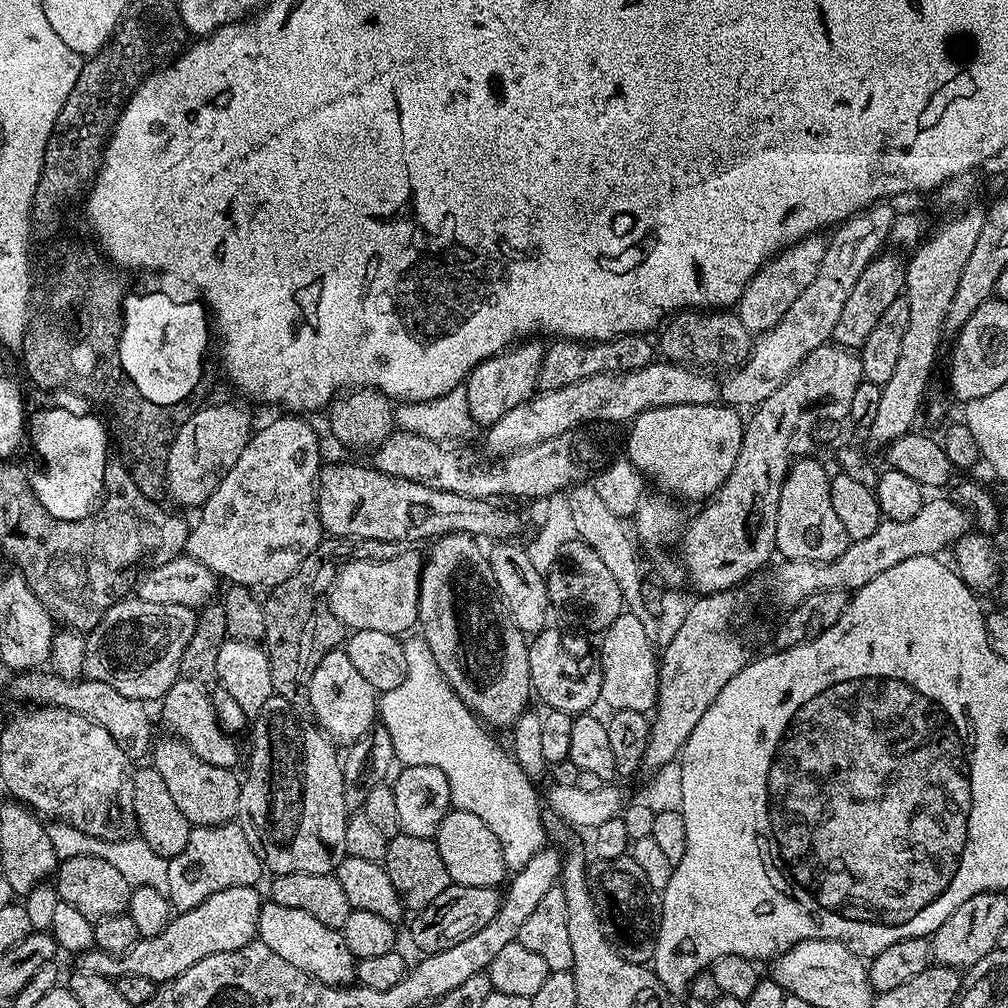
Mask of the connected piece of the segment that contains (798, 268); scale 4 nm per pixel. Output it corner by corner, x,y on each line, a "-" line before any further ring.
813,234
800,240
796,244
791,244
789,248
776,253
768,263
763,264
761,268
752,276
752,281
746,286
738,305
738,315
742,326
753,334
759,334
770,330
794,306
798,294
814,282
816,266
822,262
826,240
823,235

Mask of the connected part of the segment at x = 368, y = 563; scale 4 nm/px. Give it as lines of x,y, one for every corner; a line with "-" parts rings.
400,550
397,551
394,558
389,560
357,560
349,559
349,564
339,569
336,574
336,579
332,581
327,593
326,603
330,611
334,614
334,618
338,618
345,629
357,632
358,630
382,630
382,634
390,634
394,637
399,637
400,632
404,632
408,627
415,625
420,619
420,569
422,567
422,556
416,553
416,550

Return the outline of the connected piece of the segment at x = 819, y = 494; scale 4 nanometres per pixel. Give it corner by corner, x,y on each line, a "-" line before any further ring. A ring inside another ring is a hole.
801,458
792,464
784,479
778,500
778,530
776,552
785,561
830,562
838,558
849,546
849,538
842,521
830,503
832,476
813,458

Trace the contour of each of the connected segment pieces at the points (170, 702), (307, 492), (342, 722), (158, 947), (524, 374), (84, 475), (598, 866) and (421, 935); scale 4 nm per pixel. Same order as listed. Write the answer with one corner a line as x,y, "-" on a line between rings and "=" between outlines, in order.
177,678
174,686
164,695
159,705
160,716
168,723
168,728
173,737
181,740
202,762
210,762
214,766
235,769
236,765
236,744
220,729
216,721
216,708
208,697
209,689
195,678
=
284,414
284,417
268,423
262,430
257,429
253,433
252,439
249,440
245,450
242,450
242,454
239,455
238,461
225,472
218,489
201,505
198,514
200,515
200,520
197,524
195,522
194,527
191,529
187,538
185,553
202,562
221,579
226,578
230,580
228,582
233,585
251,588
259,588
258,586
266,586
265,588
276,587
284,582
290,574
296,572
298,565
319,547
318,542
320,536
323,537
324,531
320,525
320,516
317,514
316,484
320,476
322,459
320,460
320,444
316,432
304,420
307,419
294,414
=
333,650
324,655
306,686
306,696
307,692
308,704
312,707
311,719
333,745
354,745
364,739
377,723
378,693
366,678
362,678
362,674
358,674
347,651
=
230,886
230,890
218,890
218,894
210,894
206,902
173,915
161,932
141,938
120,956
99,950
79,953
79,971
109,978
138,974
141,978
150,978
157,986
167,984
178,978
178,974
190,970
194,962
202,962
202,958
210,958
210,954
242,950
242,946
257,939
262,897
256,891
253,886
=
529,338
515,346
499,352
497,356
483,360
467,378
463,388
469,403
469,416
476,426
487,430
498,418
504,417
514,406
522,406
530,397
536,395
540,383
540,367
544,357
545,345
539,339
=
48,406
39,409
30,420
28,434
42,462
42,468
30,476
36,500
56,520
76,521
91,513
88,506
100,488
100,476
109,463
108,436
94,414
76,415
=
630,854
609,860
593,859
588,866
588,889
596,903
596,913
600,915
604,933
608,935
608,941
616,953
626,958
626,962
647,965
656,949
656,935
660,929
661,893
655,892
650,882
646,882
646,873
638,866
638,862
634,862
=
449,883
448,888
442,890
438,898
434,898
434,902
422,909
419,913
420,920
413,922
412,940
424,954
450,950
450,946
458,946
458,942
466,942
466,938
478,934
478,930
482,930
482,926
486,926
486,922
490,922
494,914
498,914
501,899
502,892
499,887

